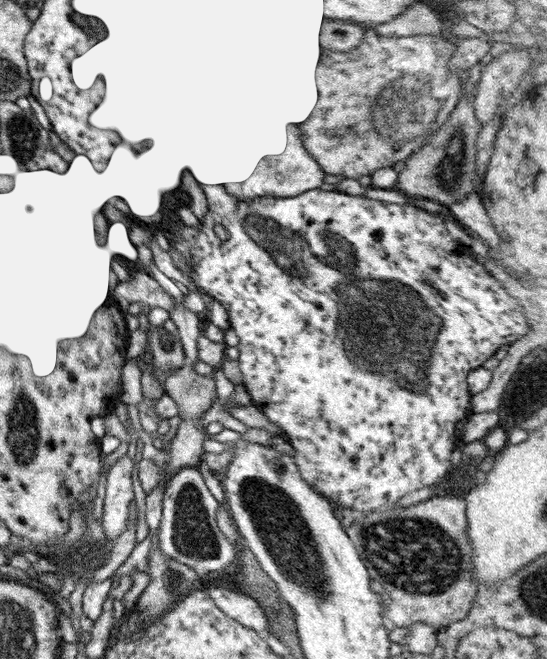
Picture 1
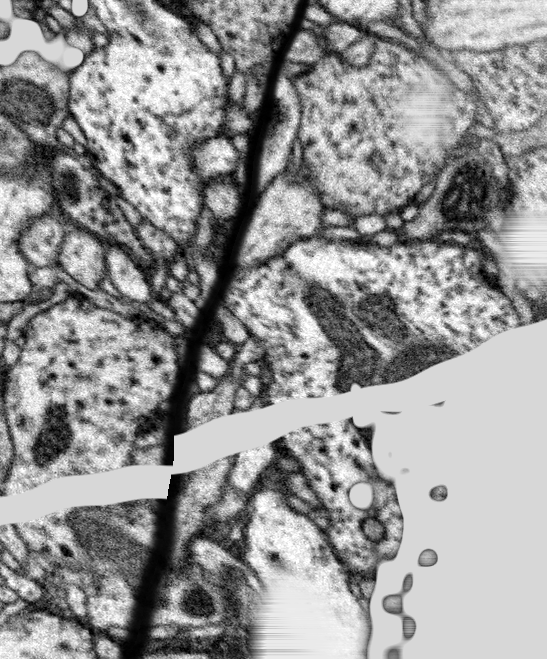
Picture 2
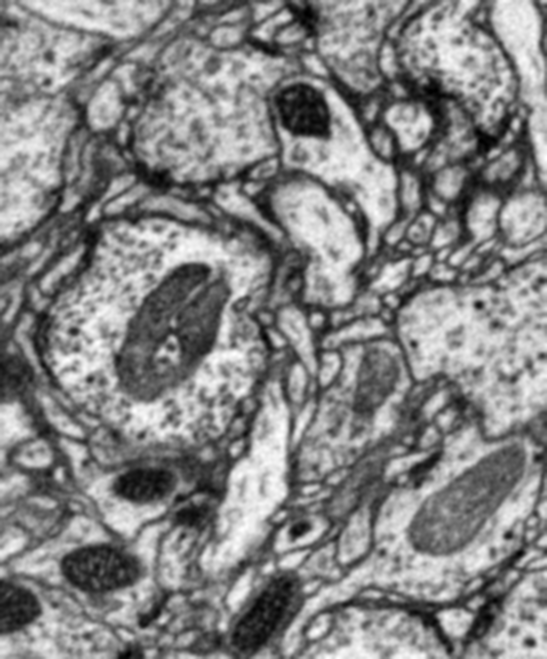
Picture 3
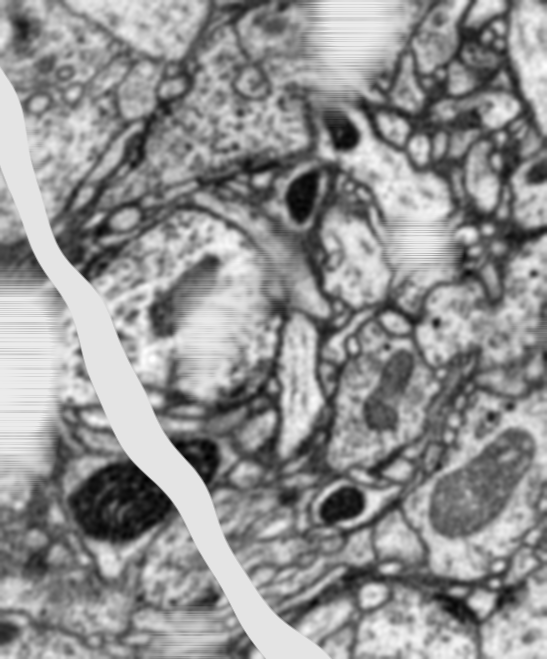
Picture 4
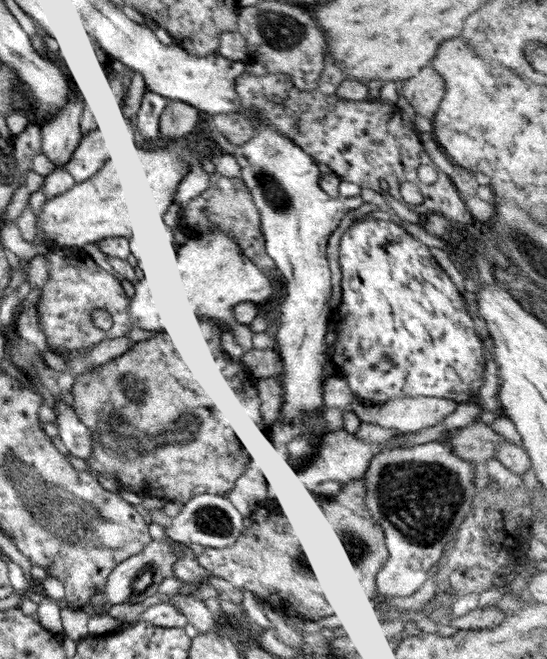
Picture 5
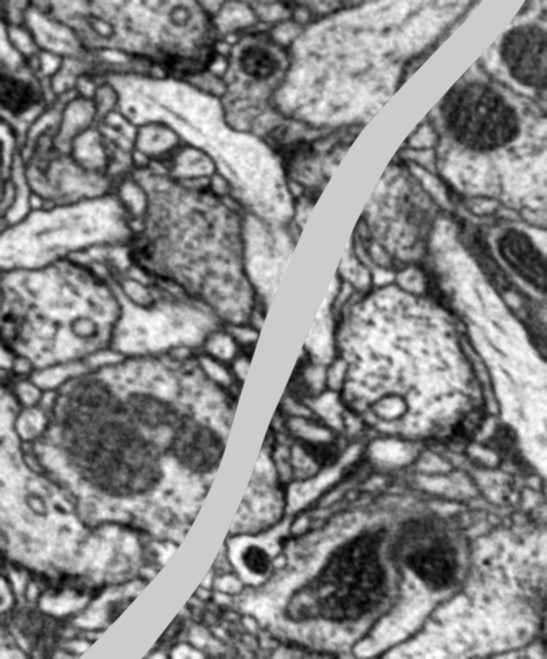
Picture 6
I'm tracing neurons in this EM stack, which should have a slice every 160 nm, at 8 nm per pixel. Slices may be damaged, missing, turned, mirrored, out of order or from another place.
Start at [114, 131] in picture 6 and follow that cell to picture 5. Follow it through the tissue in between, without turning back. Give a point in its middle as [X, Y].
[149, 115]

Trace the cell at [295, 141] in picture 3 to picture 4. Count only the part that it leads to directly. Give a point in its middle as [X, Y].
[404, 196]

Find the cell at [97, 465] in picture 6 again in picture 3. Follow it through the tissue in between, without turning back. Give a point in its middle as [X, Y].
[363, 406]

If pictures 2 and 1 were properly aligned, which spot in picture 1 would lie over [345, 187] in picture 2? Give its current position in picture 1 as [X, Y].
[311, 154]

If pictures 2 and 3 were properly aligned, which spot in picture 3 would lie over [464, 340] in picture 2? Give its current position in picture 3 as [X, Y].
[97, 306]

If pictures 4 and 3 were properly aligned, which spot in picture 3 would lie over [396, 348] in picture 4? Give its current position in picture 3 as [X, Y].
[383, 360]

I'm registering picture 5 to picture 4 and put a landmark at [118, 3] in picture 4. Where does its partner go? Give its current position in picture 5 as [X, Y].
[456, 3]

